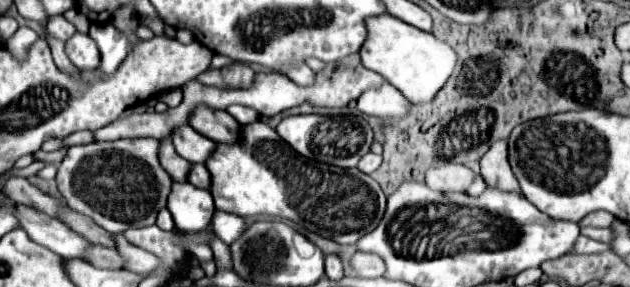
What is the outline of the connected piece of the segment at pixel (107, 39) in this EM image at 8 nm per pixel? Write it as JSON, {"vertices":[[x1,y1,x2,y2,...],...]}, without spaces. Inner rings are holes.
{"vertices":[[111,22,103,24,91,24,89,36,97,42,99,52,101,52,101,64,99,68,105,74,113,74,119,64,125,60,129,52,129,40,123,32,119,32]]}

